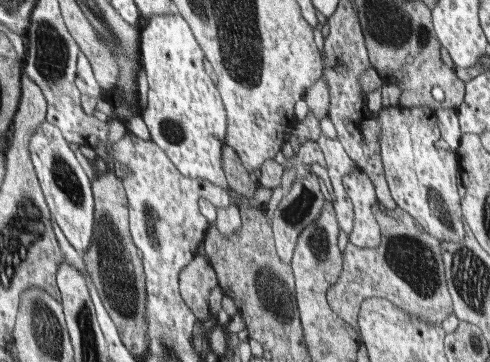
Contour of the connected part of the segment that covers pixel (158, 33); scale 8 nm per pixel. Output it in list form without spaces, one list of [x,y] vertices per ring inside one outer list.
[[[176,10],[166,16],[154,16],[140,26],[140,55],[146,70],[149,90],[148,106],[140,110],[140,116],[146,123],[150,138],[176,164],[179,171],[187,177],[203,178],[223,189],[228,187],[222,161],[222,145],[229,132],[229,113],[225,110],[218,88],[204,72],[202,49],[192,28]]]

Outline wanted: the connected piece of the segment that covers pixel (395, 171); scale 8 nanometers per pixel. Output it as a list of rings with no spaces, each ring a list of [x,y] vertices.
[[[428,106],[382,107],[374,121],[380,124],[378,127],[382,130],[378,144],[380,144],[384,176],[394,202],[420,223],[436,240],[456,242],[454,230],[450,226],[444,226],[444,222],[440,218],[436,218],[428,206],[430,188],[446,192],[446,196],[454,196],[454,204],[460,198],[458,190],[456,190],[456,186],[458,186],[457,154],[455,151],[436,147],[435,142],[441,137],[435,111]]]

